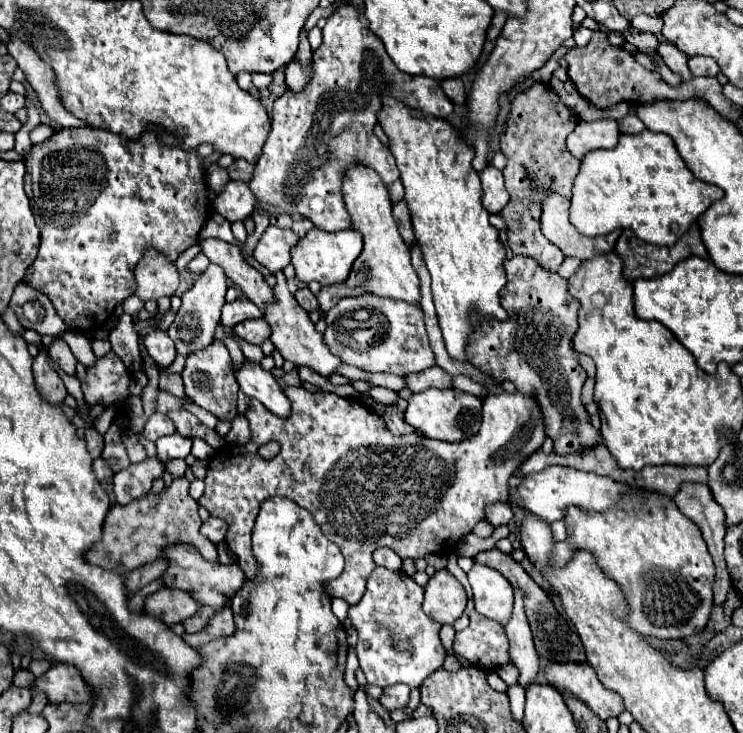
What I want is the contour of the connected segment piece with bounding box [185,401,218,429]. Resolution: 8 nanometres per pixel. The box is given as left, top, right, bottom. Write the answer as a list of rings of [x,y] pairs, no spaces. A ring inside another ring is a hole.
[[[190,401],[185,402],[185,409],[194,414],[201,423],[209,428],[215,429],[218,419],[212,413],[196,406]]]

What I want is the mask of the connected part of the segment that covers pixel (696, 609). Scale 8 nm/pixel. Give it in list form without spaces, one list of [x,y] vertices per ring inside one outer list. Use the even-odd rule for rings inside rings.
[[[656,492],[656,496],[644,496],[644,500],[640,500],[640,496],[628,496],[628,500],[620,500],[620,504],[608,512],[584,512],[580,508],[568,508],[564,522],[568,538],[554,544],[550,564],[564,568],[576,550],[590,552],[600,570],[624,592],[628,604],[628,616],[624,620],[630,628],[654,638],[686,638],[704,630],[712,608],[714,564],[702,540],[700,528],[676,508],[672,498],[660,492]]]

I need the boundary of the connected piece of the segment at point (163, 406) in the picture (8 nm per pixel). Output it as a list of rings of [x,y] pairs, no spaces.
[[[160,392],[160,396],[158,396],[158,412],[170,412],[170,410],[178,410],[178,408],[184,408],[184,404],[178,400],[178,398],[174,398],[172,394],[168,394],[168,392]]]

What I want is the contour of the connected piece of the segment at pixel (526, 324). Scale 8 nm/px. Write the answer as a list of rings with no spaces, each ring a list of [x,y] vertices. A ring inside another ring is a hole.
[[[514,256],[504,260],[504,270],[508,276],[508,284],[504,292],[500,292],[502,308],[508,312],[508,320],[492,320],[492,324],[480,324],[476,332],[472,332],[472,340],[468,340],[468,356],[472,356],[472,364],[484,368],[484,372],[492,372],[492,378],[502,382],[512,382],[520,392],[536,392],[540,410],[544,412],[544,430],[546,436],[554,440],[556,454],[572,454],[584,448],[590,448],[598,442],[598,430],[590,424],[590,416],[580,402],[580,390],[586,380],[584,368],[578,364],[578,358],[572,350],[572,336],[578,330],[578,300],[572,298],[566,290],[566,280],[556,272],[548,272],[548,268],[540,268],[536,260],[528,256]]]

